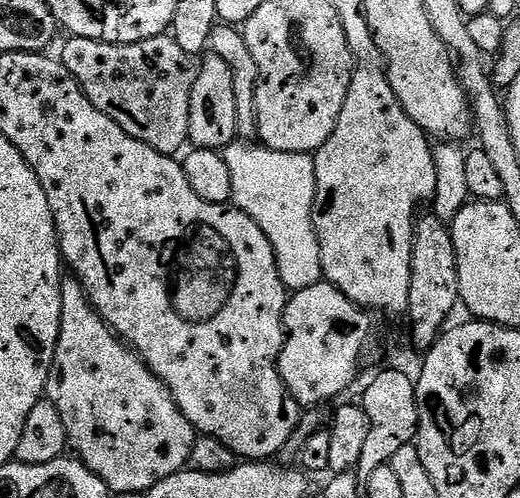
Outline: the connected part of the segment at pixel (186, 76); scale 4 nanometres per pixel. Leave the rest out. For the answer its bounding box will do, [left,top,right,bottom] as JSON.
[60,36,198,155]

